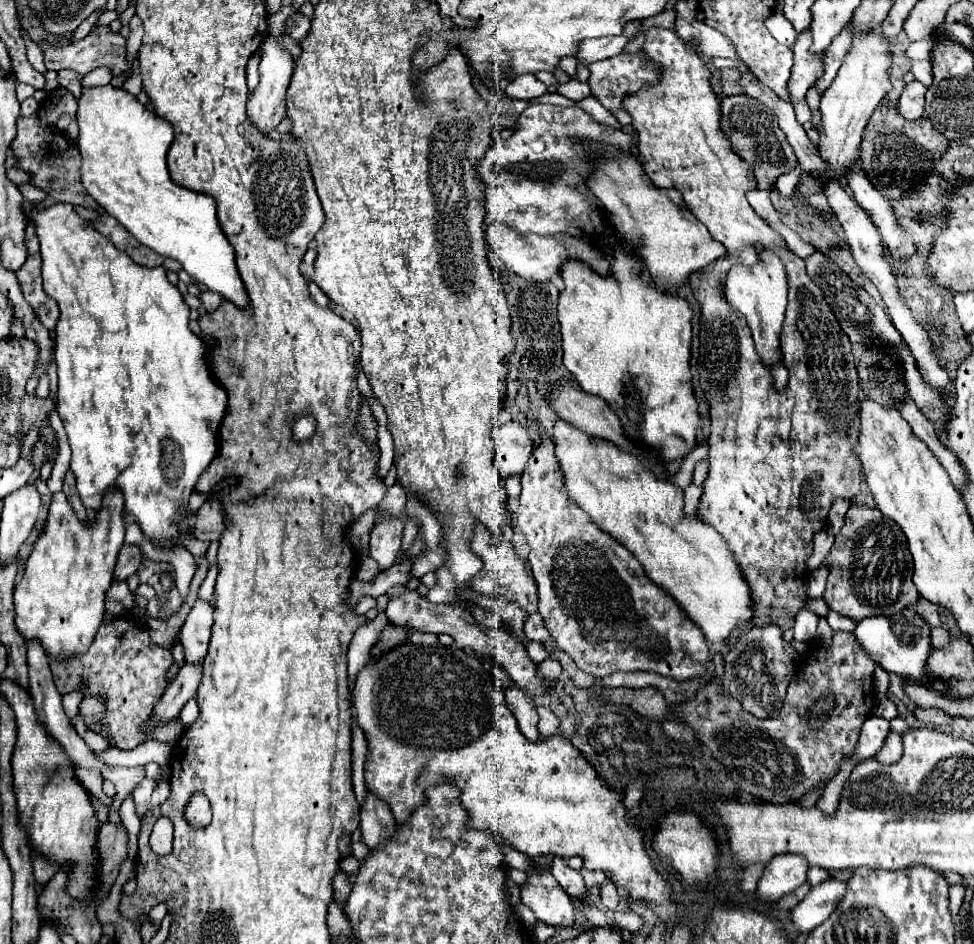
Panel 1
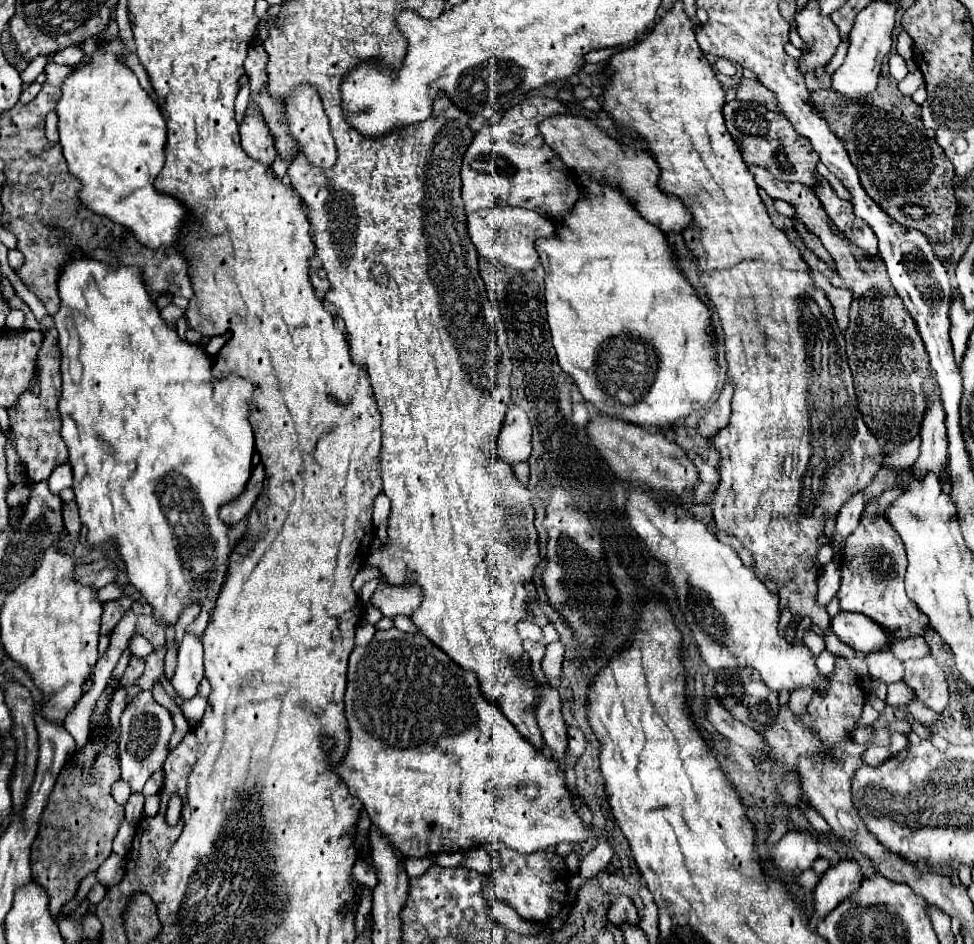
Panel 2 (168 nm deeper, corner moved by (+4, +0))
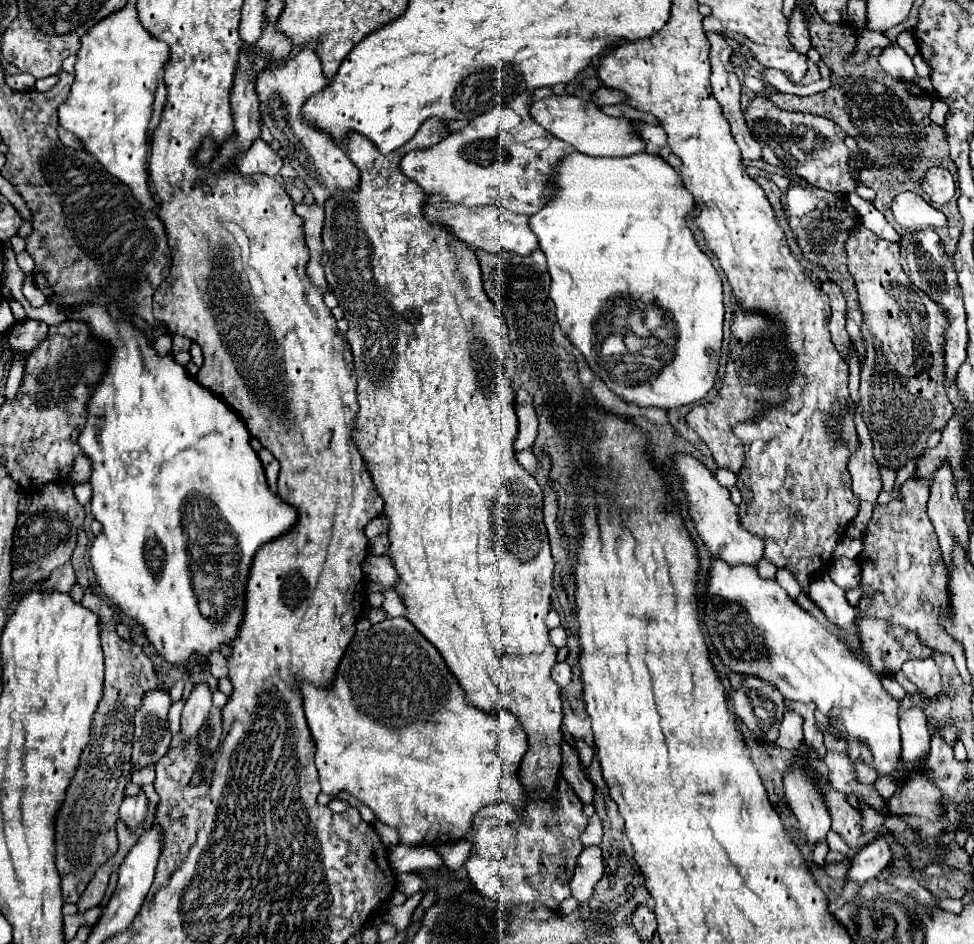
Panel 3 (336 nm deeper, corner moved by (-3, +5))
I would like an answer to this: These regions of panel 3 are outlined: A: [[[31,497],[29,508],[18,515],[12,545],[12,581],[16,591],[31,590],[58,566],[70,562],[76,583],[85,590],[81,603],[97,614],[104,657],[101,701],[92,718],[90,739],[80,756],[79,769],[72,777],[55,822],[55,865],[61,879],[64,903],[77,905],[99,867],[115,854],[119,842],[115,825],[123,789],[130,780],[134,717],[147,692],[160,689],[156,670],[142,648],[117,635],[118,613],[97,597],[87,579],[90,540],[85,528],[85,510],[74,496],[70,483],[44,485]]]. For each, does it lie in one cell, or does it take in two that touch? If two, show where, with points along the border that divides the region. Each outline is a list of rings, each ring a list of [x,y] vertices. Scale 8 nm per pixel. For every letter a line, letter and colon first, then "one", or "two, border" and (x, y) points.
A: two, border (84, 527), (77, 532), (76, 543), (69, 558), (70, 561)

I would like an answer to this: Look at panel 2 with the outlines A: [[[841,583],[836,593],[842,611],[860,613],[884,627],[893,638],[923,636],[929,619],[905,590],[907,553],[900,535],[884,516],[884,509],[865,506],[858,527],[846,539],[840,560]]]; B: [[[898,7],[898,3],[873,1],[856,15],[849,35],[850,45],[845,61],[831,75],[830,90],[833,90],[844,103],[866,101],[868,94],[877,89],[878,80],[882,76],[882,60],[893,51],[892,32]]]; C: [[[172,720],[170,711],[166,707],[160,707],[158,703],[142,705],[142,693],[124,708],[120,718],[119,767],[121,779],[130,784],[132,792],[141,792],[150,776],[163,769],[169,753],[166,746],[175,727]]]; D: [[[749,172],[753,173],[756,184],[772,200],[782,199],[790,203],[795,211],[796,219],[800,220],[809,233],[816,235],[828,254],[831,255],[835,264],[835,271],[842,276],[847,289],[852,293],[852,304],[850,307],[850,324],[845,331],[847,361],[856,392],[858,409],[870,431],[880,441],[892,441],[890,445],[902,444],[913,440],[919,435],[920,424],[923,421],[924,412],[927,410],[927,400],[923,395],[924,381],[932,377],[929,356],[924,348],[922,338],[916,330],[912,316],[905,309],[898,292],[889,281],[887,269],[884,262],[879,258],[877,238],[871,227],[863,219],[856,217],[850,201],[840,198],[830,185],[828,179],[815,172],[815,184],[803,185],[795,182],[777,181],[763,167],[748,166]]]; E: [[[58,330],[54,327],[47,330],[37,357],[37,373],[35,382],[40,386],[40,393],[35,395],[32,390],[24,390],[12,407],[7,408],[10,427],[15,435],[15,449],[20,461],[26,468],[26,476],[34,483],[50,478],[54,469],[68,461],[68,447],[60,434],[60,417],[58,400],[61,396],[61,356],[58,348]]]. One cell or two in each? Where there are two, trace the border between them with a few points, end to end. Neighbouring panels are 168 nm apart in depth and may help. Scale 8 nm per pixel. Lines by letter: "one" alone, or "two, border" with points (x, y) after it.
A: one
B: one
C: one
D: two, border (811, 186), (835, 226), (858, 246), (866, 257), (873, 257), (876, 253)
E: one

